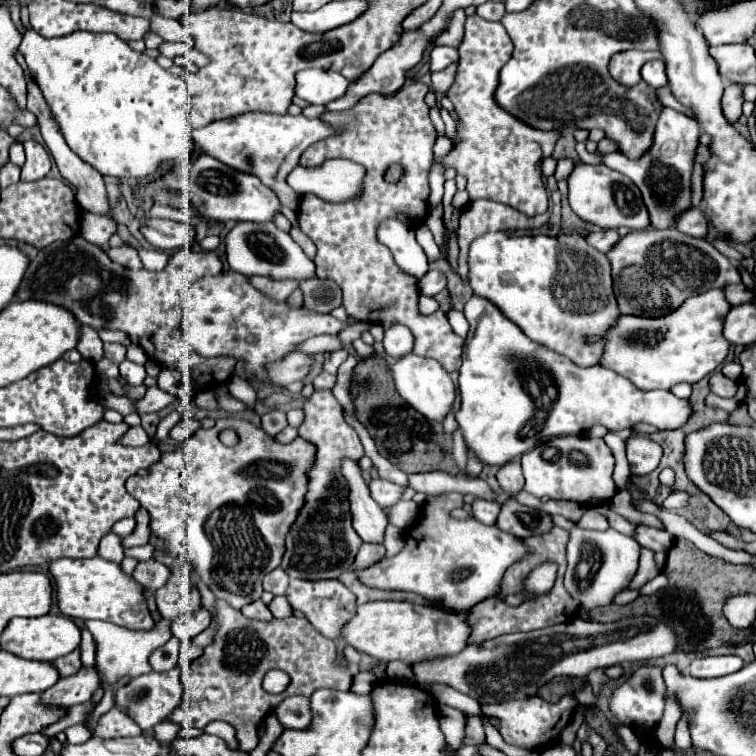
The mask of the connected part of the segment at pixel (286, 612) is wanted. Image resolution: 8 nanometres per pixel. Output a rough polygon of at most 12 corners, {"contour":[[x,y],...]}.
{"contour":[[274,597],[268,609],[274,617],[290,617],[292,607],[286,597]]}

